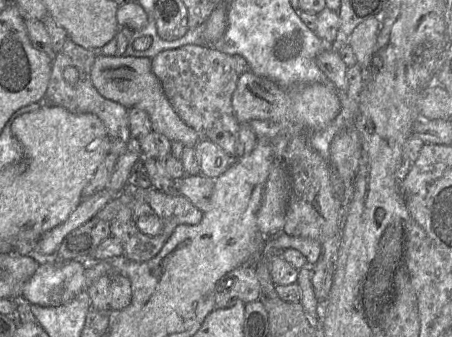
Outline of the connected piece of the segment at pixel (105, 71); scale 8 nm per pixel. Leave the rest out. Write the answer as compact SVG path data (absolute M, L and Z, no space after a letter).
M98 53L91 70L91 80L104 98L118 102L128 109L137 107L146 111L151 119L152 130L165 135L169 140L195 147L202 138L193 127L181 119L170 104L159 79L152 71L152 59L125 55L105 56Z

